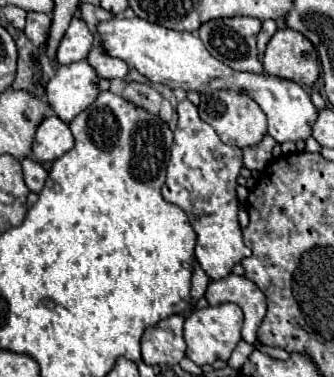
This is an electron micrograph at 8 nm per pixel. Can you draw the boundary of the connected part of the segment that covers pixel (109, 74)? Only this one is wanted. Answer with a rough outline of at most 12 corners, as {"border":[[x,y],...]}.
{"border":[[90,50],[88,62],[100,78],[126,78],[128,64],[106,54]]}

